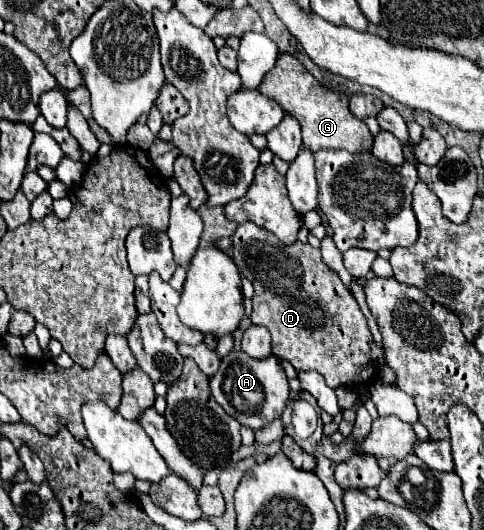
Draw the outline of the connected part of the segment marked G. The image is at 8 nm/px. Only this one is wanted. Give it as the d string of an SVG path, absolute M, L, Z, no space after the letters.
M281 53L273 71L269 71L261 81L259 91L275 99L285 109L285 113L293 115L299 121L303 133L303 145L309 151L313 153L319 149L345 149L349 153L371 151L373 135L369 133L367 125L361 119L351 115L347 95L329 91L327 87L319 85L297 57Z

